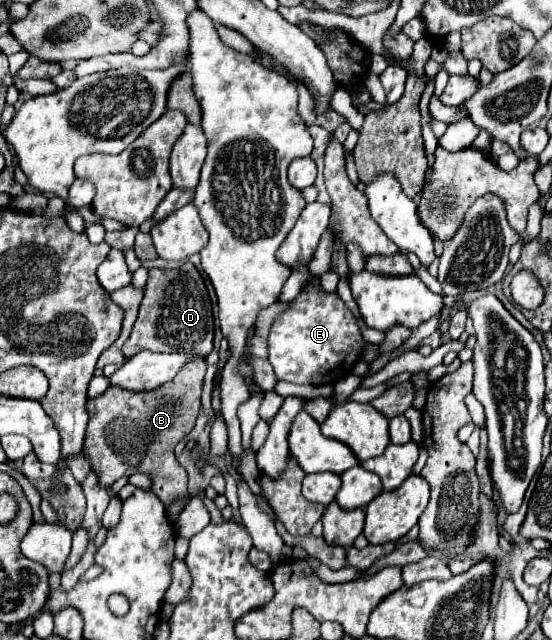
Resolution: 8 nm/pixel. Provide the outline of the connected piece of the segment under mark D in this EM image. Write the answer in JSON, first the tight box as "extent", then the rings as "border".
{"extent":[123,262,213,358],"border":[[[185,262],[179,268],[163,270],[151,268],[149,282],[145,286],[145,298],[139,306],[137,322],[131,330],[131,336],[123,344],[125,358],[141,350],[153,352],[185,352],[195,356],[209,356],[213,350],[213,312],[207,288],[201,274],[191,262]]]}

